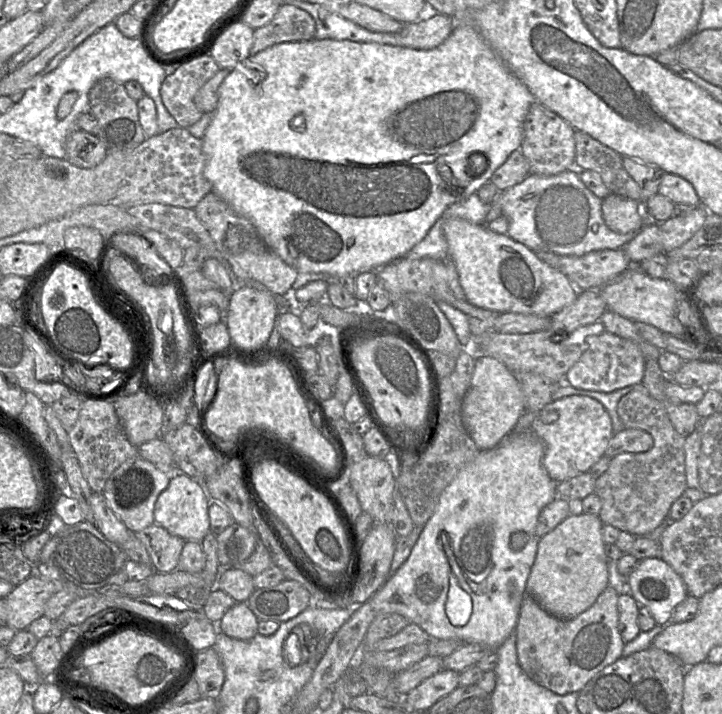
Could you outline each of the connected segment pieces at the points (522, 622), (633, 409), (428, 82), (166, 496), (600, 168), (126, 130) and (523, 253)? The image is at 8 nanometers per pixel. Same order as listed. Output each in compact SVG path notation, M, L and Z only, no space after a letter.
M607 586L586 611L572 620L562 620L548 613L534 598L525 595L515 631L518 662L526 675L555 694L565 695L582 691L598 672L622 657L625 642L618 629L618 596L614 588Z
M644 388L623 396L617 406L618 416L626 429L639 429L653 438L653 447L641 453L621 453L611 459L607 470L596 480L594 493L600 498L602 507L599 518L608 524L635 537L647 536L668 518L672 503L681 497L686 488L685 451L686 437L673 427L663 404L654 399Z
M456 23L450 36L441 45L431 50L417 50L378 43L357 43L349 40L337 41L332 39L280 43L256 55L250 55L247 59L238 63L221 83L218 89L217 108L213 112L212 121L202 138L202 150L206 160L204 176L211 184L211 192L224 200L236 213L247 218L254 225L267 247L286 264L295 268L298 272L325 273L333 279L347 276L355 277L363 272L376 271L384 265L405 257L415 245L423 240L431 227L451 204L464 201L471 194L476 194L478 189L490 180L495 170L507 160L510 154L520 149L523 139L524 120L535 101L535 97L529 89L506 67L479 31L469 24Z
M174 473L155 503L154 521L174 536L200 542L210 532L209 505L210 498L203 481L196 481L185 473Z
M575 131L574 138L578 166L598 173L610 194L641 203L640 188L625 170L622 155L583 132Z
M111 78L98 80L90 89L90 113L97 119L97 137L106 145L108 151L133 150L139 146L146 136L138 118L137 101L127 94L122 83Z
M453 218L443 225L443 233L448 251L454 262L459 283L465 299L472 305L498 313L524 313L539 316L552 316L571 304L578 295L578 289L568 278L538 258L535 252L525 245L509 238L507 234L492 232L486 224L472 224L464 219Z

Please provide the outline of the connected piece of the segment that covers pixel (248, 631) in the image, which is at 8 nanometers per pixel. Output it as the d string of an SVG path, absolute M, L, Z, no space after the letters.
M236 602L217 625L219 631L231 638L249 640L258 634L258 622L246 602Z

